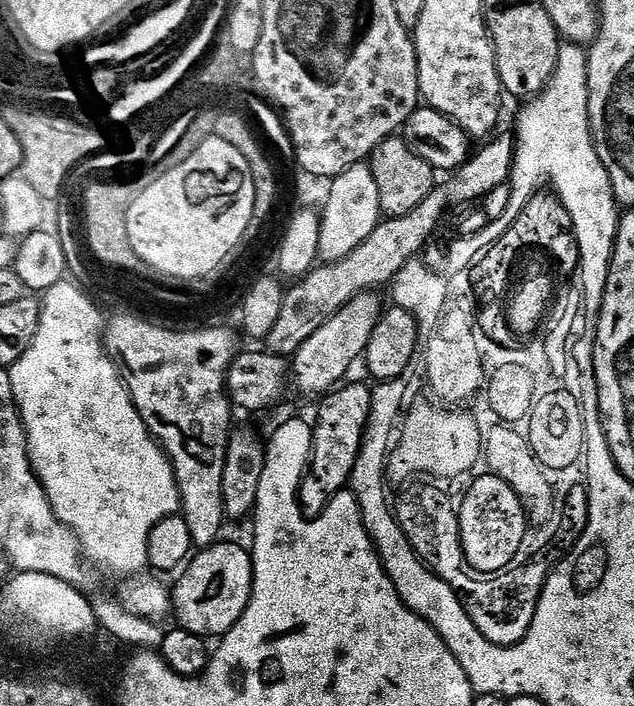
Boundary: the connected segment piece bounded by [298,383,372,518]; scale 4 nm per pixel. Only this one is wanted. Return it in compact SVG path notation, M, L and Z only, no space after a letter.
M347 384L327 393L319 401L321 404L316 412L316 428L314 424L310 432L312 450L304 479L300 482L298 497L301 512L309 518L320 516L337 494L349 487L360 453L360 443L364 441L372 405L372 388L364 384Z

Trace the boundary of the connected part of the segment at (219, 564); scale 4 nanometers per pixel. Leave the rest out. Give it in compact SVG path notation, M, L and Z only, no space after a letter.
M217 542L199 549L179 573L180 581L171 589L172 611L179 627L205 638L223 638L242 618L252 593L252 553L240 544Z

